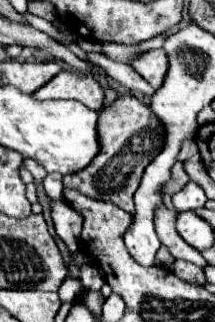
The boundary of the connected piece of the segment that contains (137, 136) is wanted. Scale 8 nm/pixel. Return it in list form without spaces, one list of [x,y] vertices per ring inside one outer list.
[[[123,93],[99,111],[99,141],[101,151],[89,167],[75,175],[65,175],[65,187],[73,187],[93,199],[109,199],[127,213],[135,213],[133,195],[141,183],[145,167],[159,155],[165,145],[165,127],[153,111],[137,97]]]

